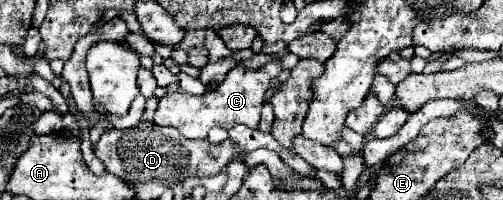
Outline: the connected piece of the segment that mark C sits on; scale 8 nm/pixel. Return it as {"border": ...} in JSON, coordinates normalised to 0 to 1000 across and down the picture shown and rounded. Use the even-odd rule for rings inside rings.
{"border":[[[531,315],[511,355],[499,355],[483,325],[471,325],[459,345],[447,385],[447,405],[427,445],[416,455],[404,485],[368,465],[368,455],[332,455],[312,525],[312,555],[304,575],[308,625],[336,625],[356,645],[356,665],[372,695],[408,695],[412,655],[419,635],[443,635],[459,645],[467,625],[491,625],[491,635],[511,635],[515,625],[515,555],[523,535],[523,475],[535,425],[535,385],[551,385],[559,355],[559,325]]]}

